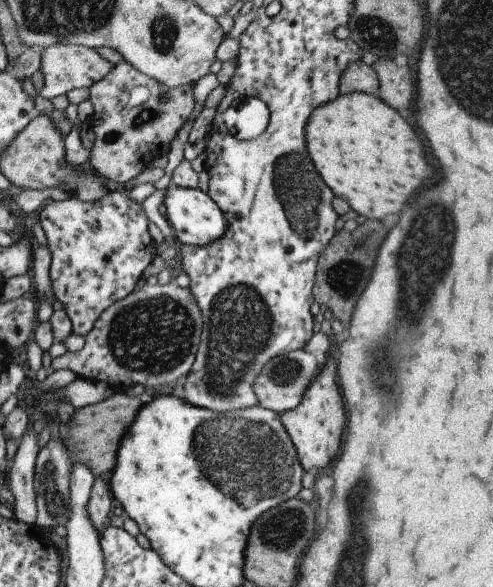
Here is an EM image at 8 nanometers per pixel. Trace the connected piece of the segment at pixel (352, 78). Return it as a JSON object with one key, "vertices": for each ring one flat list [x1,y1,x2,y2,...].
{"vertices":[[357,59,351,61,346,69,342,70,342,77,339,77,339,94,349,93,375,93,377,86,376,75,372,68]]}

